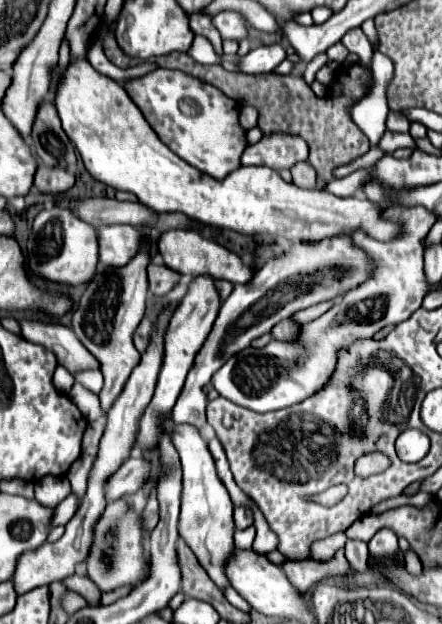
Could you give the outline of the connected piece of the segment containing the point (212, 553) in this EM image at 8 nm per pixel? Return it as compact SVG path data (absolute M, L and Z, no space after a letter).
M175 425L175 433L171 433L171 441L175 441L175 449L179 449L179 459L183 465L183 495L181 495L181 517L179 517L179 535L187 541L189 549L199 559L201 567L215 581L217 587L225 589L231 583L223 573L223 561L231 557L235 551L233 543L233 503L231 497L217 477L215 461L207 449L207 443L199 435L193 425Z

